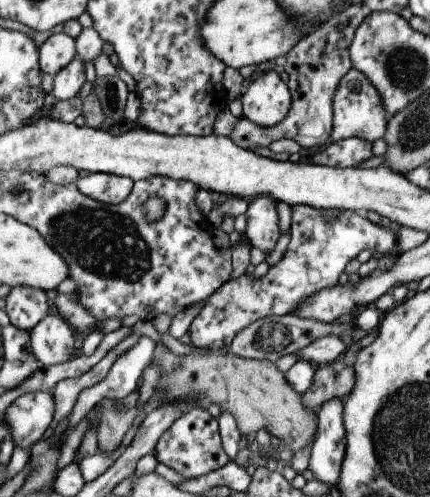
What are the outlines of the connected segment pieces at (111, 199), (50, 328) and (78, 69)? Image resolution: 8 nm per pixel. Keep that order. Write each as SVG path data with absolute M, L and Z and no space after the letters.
M89 173L75 180L77 190L93 200L116 205L126 199L132 189L131 179L109 173Z
M47 313L31 330L29 346L39 366L50 367L71 360L75 330L61 316Z
M75 56L63 68L54 75L51 94L56 100L73 98L79 92L79 88L85 81L82 60Z

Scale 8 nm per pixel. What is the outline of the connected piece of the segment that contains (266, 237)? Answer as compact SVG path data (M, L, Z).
M268 195L256 197L248 204L245 215L247 220L244 236L251 247L259 248L267 255L280 236L274 200Z

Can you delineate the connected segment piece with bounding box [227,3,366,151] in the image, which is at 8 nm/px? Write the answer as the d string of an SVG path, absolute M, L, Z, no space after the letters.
M351 3L303 35L284 56L283 67L287 73L286 85L291 99L287 116L272 127L256 125L241 116L227 137L237 146L248 151L255 146L267 146L279 138L293 139L305 148L313 148L313 146L323 148L331 144L332 96L335 88L338 87L339 79L352 67L348 46L355 29L365 17L361 11L361 4Z

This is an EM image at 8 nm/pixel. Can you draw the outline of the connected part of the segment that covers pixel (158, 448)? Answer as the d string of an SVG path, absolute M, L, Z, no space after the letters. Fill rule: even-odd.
M193 406L163 432L153 450L154 458L173 469L184 480L196 479L226 465L230 458L223 450L218 433L218 419L204 406Z

